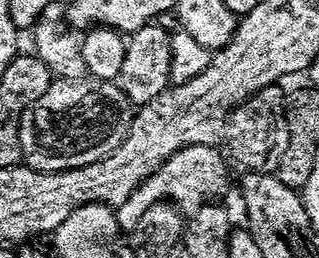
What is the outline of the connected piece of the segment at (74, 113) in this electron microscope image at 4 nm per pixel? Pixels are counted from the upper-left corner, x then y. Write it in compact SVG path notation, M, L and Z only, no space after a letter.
M95 78L53 79L46 94L42 94L26 114L22 114L20 141L23 163L38 172L61 172L98 162L126 138L133 115L134 106L119 83Z

